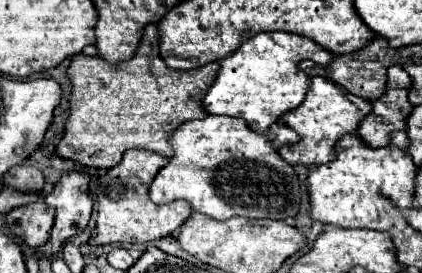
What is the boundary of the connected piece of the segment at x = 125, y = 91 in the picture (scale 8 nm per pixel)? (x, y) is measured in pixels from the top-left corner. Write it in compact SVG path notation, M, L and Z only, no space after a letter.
M149 24L137 48L137 54L119 64L111 64L97 56L77 54L67 68L73 84L71 114L65 122L65 134L57 144L57 154L83 166L113 168L121 162L123 152L145 148L169 158L173 146L169 142L175 128L187 120L207 118L203 98L219 74L219 64L211 62L197 70L173 70L159 54L159 28Z

